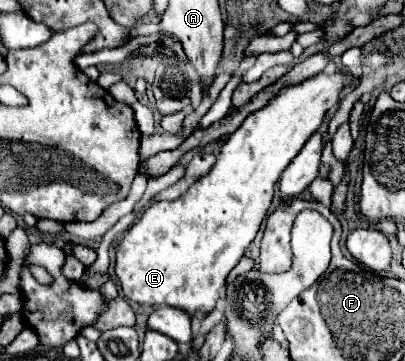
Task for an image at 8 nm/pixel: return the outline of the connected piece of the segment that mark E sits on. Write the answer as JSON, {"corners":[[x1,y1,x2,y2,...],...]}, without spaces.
{"corners":[[346,68,324,70,300,84,280,90,264,108,250,114,242,126,230,134,228,142,222,146,218,162,214,168,202,176,196,184,190,186,186,194,172,202,154,202,138,222,126,232,124,240,116,250,116,276,124,290,124,296,138,304,148,306,176,306,190,316,200,310,202,314,212,312,218,298,224,292,224,282,228,272,244,256,246,248,254,240,262,218,274,196,274,186,280,180,280,174,292,162,292,158,302,150,308,138,318,132,326,114,340,102,342,90,356,84,356,76]]}

